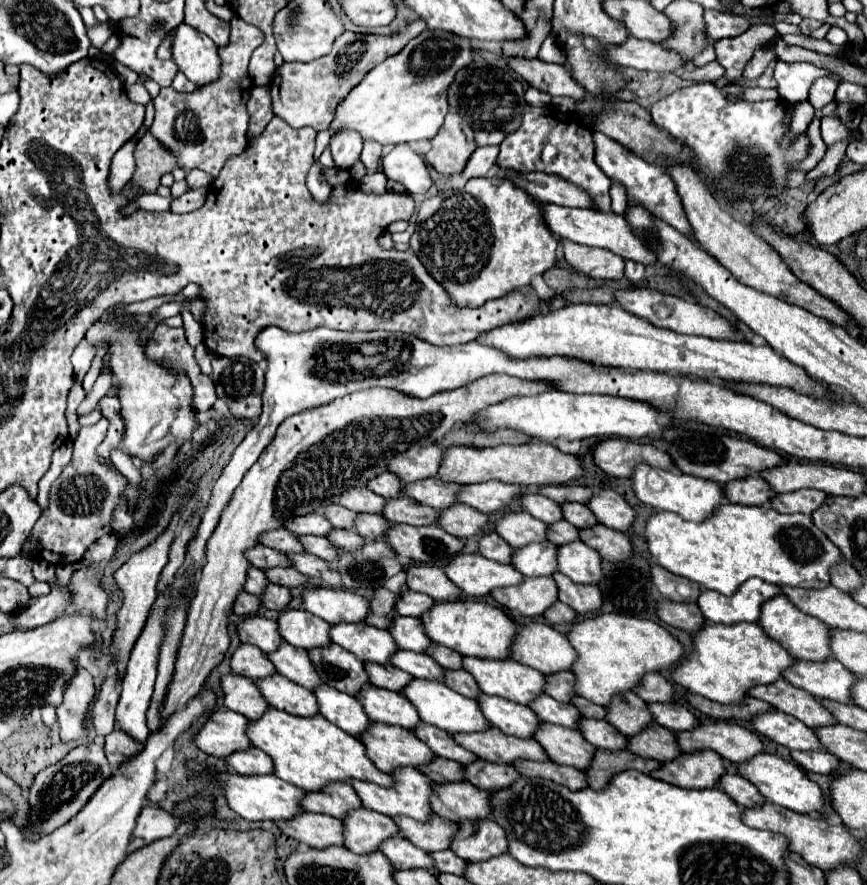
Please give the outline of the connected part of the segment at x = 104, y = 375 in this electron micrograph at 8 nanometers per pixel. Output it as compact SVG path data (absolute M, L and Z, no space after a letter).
M105 357L102 372L97 378L92 391L86 396L86 400L82 402L82 406L79 406L78 414L86 414L91 411L97 405L97 402L108 393L112 384L112 374L110 372L108 358Z

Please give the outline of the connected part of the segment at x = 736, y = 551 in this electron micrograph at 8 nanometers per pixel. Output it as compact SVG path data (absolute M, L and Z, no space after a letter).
M724 502L724 504L720 504L720 508L716 508L714 514L712 514L710 518L706 518L704 522L686 522L686 520L682 520L680 516L676 516L674 512L656 512L656 514L652 514L652 516L646 520L644 538L646 538L646 544L648 544L648 552L656 558L656 562L658 562L662 568L666 568L668 572L672 572L672 574L676 574L676 576L688 578L688 580L700 584L700 586L706 588L706 590L716 590L716 592L720 592L720 594L732 594L732 592L736 592L736 588L738 588L744 580L748 580L748 578L752 578L752 576L756 576L756 578L760 578L760 580L764 580L764 582L770 582L770 584L786 584L786 586L800 586L800 588L826 588L826 586L830 586L828 570L842 560L840 550L824 536L824 532L820 532L820 530L812 524L812 518L810 518L810 516L806 516L806 514L780 514L780 512L776 512L776 510L770 508L770 506L740 506L740 504Z

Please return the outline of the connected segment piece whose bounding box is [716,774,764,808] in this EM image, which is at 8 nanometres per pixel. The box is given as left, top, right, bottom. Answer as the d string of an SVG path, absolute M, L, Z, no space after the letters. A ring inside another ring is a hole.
M724 774L720 776L720 782L716 782L716 786L744 808L756 808L764 802L760 792L756 792L756 788L752 788L752 784L748 784L748 780L744 780L742 776Z

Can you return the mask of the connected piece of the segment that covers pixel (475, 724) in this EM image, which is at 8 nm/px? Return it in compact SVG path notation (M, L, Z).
M412 678L408 682L408 686L404 686L404 690L400 690L400 694L414 704L414 708L418 710L418 716L422 722L432 724L448 734L456 734L456 732L480 732L486 730L490 724L488 720L484 720L478 704L472 698L466 698L454 690L450 690L448 686L444 686L438 680L420 680L420 678Z

